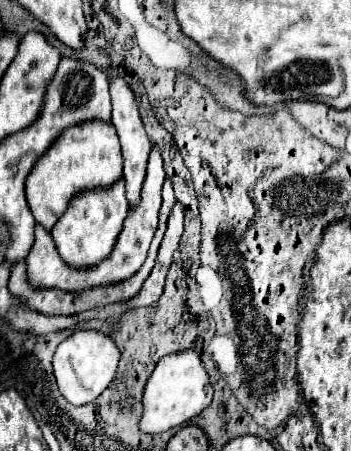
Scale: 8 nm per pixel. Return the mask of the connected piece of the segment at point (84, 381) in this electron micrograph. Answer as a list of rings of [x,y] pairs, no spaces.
[[[77,331],[71,337],[67,337],[63,343],[59,343],[55,355],[53,355],[53,373],[57,379],[57,387],[61,395],[71,405],[87,405],[95,401],[107,385],[113,381],[117,373],[121,351],[111,339],[111,335],[105,335],[101,331]]]

